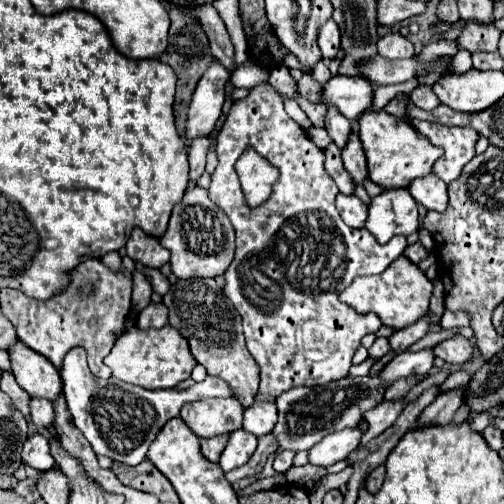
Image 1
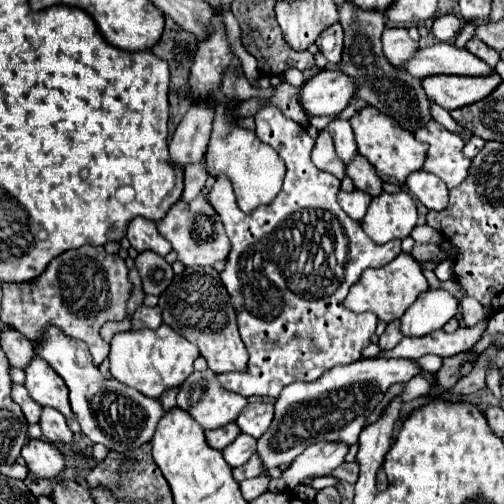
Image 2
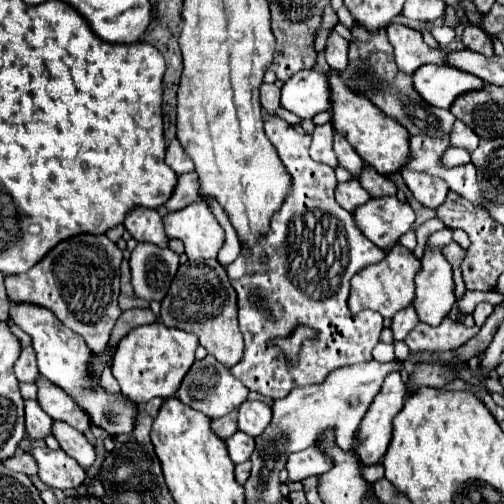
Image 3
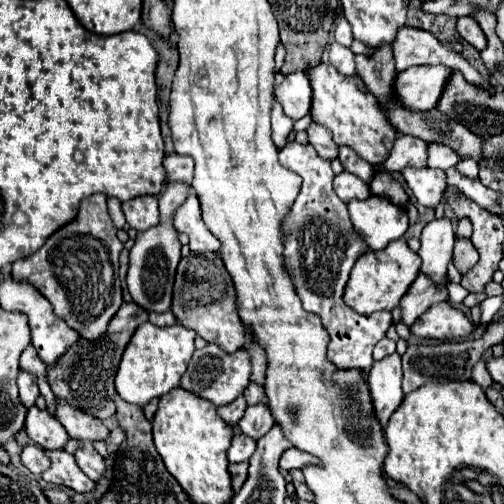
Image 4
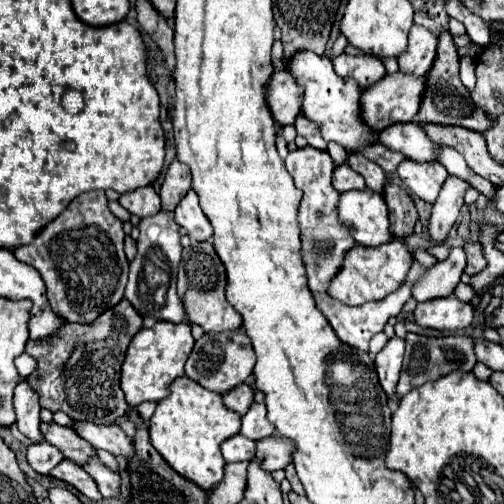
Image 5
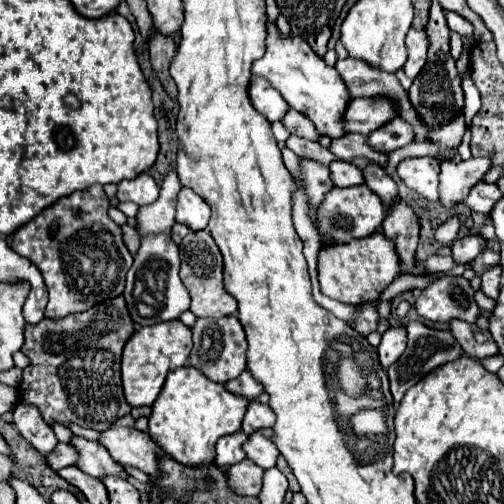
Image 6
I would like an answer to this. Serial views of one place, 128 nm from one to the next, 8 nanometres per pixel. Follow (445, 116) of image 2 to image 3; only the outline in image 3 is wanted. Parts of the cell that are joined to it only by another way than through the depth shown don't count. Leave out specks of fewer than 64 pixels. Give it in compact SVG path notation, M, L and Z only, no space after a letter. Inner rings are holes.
M456 120L453 130L450 134L451 145L454 147L468 148L470 152L478 146L480 138L474 134L474 131L464 122Z

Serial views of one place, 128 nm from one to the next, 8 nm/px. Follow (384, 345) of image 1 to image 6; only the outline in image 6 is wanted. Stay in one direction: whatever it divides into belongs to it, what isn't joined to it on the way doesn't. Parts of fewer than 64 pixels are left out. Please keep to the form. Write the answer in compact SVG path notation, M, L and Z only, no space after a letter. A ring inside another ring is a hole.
M466 234L464 238L458 238L454 240L452 244L452 260L456 264L468 264L472 262L482 250L486 248L486 240L482 236L470 236Z

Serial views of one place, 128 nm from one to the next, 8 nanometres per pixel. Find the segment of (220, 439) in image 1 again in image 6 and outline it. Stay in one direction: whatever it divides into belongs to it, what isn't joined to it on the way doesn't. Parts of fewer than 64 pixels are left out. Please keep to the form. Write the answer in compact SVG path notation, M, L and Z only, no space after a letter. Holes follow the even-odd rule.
M248 370L242 372L236 380L230 380L230 382L226 384L226 388L228 388L228 392L232 392L232 394L244 396L246 400L256 400L256 398L264 392L264 386L262 386L260 382L256 382Z

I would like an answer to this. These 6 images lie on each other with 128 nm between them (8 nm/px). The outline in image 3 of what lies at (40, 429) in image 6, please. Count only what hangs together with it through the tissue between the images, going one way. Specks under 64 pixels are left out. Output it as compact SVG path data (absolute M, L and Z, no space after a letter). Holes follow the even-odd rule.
M22 346L22 352L14 364L14 374L20 382L36 380L38 368L36 368L36 352L32 352L32 346Z

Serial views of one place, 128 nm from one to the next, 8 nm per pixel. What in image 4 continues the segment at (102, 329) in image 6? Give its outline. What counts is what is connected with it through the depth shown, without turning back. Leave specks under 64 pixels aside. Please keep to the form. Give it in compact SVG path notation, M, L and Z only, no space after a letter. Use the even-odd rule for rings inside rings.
M122 304L122 308L118 310L118 314L112 318L108 332L96 340L96 342L88 342L84 338L78 340L78 344L74 344L64 358L60 360L60 364L56 364L54 368L48 368L48 382L50 388L54 392L54 396L68 400L74 408L92 414L100 420L106 420L110 416L114 416L116 406L114 406L114 376L122 358L122 352L126 348L126 344L130 342L134 330L148 322L148 312L144 312L144 308L140 308L138 304Z

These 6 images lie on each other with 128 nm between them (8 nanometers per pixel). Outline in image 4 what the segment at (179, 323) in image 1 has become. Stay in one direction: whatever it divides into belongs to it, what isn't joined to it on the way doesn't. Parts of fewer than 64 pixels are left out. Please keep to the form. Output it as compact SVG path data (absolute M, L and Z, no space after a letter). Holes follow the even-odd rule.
M190 254L180 260L170 310L182 326L194 330L206 342L218 344L228 354L234 354L246 344L246 330L236 308L236 290L218 254Z

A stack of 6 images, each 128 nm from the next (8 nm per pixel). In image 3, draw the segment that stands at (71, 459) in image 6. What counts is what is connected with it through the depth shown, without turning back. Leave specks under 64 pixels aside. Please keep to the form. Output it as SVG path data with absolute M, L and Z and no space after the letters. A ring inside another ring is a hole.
M18 452L14 454L12 458L4 460L4 466L14 470L14 472L22 472L26 476L34 476L38 472L38 466L36 466L36 460L28 454L28 452Z

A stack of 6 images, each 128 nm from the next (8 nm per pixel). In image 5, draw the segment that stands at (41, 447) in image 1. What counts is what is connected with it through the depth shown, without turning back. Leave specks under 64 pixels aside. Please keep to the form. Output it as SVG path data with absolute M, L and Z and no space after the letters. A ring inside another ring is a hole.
M64 458L52 472L50 472L52 478L56 480L62 480L70 486L74 486L78 492L82 492L84 496L88 496L90 500L102 500L102 494L98 492L98 486L92 482L92 478L84 472L82 466L78 464L72 464L72 460Z

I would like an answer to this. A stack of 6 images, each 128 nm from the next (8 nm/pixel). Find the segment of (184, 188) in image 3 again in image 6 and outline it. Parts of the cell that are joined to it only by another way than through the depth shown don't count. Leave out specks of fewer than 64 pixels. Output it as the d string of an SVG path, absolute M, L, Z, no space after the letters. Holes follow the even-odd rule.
M146 234L142 238L142 246L134 256L134 264L126 276L124 298L130 310L132 320L138 326L150 326L166 320L180 318L182 312L190 308L190 294L184 288L180 276L180 252L172 240L172 234Z

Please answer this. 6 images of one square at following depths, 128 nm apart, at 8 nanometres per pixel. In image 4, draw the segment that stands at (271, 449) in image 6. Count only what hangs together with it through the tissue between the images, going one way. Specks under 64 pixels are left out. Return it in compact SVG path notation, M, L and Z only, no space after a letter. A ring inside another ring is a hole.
M290 448L290 450L286 450L284 454L282 454L282 458L280 458L280 468L282 470L302 470L304 466L308 466L308 464L312 464L312 466L320 466L320 460L316 460L314 456L308 456L306 452L302 452L302 450L298 450L298 448Z

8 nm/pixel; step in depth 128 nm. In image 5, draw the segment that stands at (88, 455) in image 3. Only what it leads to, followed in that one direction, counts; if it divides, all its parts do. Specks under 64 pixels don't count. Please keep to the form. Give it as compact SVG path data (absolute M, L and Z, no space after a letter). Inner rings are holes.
M94 456L92 460L88 460L88 464L82 466L90 478L96 482L100 494L104 498L116 498L120 492L120 476L116 472L112 472L98 456Z

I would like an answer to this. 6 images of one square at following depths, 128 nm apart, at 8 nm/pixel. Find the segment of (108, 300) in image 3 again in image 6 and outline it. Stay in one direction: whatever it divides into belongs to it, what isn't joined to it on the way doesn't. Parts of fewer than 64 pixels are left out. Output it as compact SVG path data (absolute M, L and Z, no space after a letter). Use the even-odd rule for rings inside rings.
M100 184L82 192L72 192L56 206L46 208L36 220L24 224L12 236L12 250L38 266L46 282L50 300L46 318L64 318L86 312L88 308L116 298L124 290L126 272L132 266L132 254L122 242L122 230L108 216L110 202ZM72 244L66 260L62 248Z

